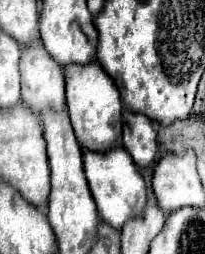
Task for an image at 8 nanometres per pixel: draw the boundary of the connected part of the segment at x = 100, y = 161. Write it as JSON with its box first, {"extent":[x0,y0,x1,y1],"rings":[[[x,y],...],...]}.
{"extent":[83,142,147,230],"rings":[[[117,142],[109,152],[105,154],[97,154],[93,150],[83,150],[83,170],[93,194],[93,200],[97,204],[97,212],[99,216],[109,222],[113,228],[121,230],[121,226],[133,218],[139,216],[141,210],[147,204],[147,188],[145,188],[145,180],[139,172],[139,168],[135,166],[135,162],[129,158],[127,150],[123,148],[121,142]]]}

